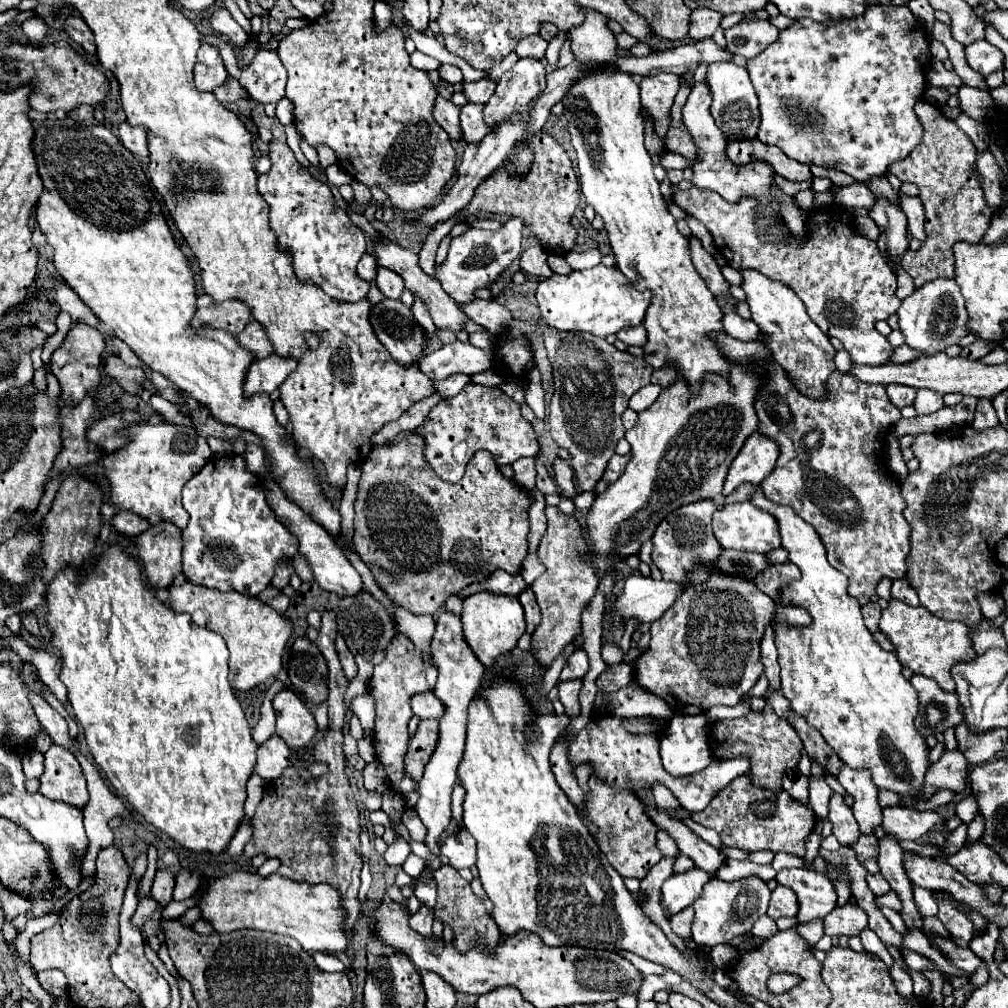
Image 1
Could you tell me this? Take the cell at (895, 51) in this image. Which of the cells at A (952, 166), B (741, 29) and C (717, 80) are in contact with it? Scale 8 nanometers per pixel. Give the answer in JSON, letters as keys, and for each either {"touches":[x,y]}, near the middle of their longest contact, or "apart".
{"A":{"touches":[922,136]},"B":{"touches":[765,47]},"C":{"touches":[757,98]}}

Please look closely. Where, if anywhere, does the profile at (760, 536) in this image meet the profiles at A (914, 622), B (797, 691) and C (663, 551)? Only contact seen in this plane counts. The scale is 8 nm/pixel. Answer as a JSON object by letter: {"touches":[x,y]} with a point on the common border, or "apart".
{"A":"apart","B":{"touches":[770,515]},"C":{"touches":[712,528]}}

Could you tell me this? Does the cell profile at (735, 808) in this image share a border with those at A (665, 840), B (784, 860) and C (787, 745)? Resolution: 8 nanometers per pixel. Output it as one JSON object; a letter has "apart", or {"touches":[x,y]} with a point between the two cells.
{"A":"apart","B":{"touches":[789,854]},"C":{"touches":[760,785]}}

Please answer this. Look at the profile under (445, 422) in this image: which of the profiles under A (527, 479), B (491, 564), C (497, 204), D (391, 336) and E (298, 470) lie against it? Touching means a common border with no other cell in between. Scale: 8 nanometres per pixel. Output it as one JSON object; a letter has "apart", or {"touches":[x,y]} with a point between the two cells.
{"A":{"touches":[522,457]},"B":{"touches":[465,465]},"C":"apart","D":"apart","E":"apart"}

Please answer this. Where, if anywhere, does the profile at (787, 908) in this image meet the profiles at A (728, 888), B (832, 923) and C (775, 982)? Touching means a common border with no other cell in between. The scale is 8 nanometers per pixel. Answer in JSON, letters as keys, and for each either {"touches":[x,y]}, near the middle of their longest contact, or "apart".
{"A":{"touches":[769,902]},"B":"apart","C":"apart"}

